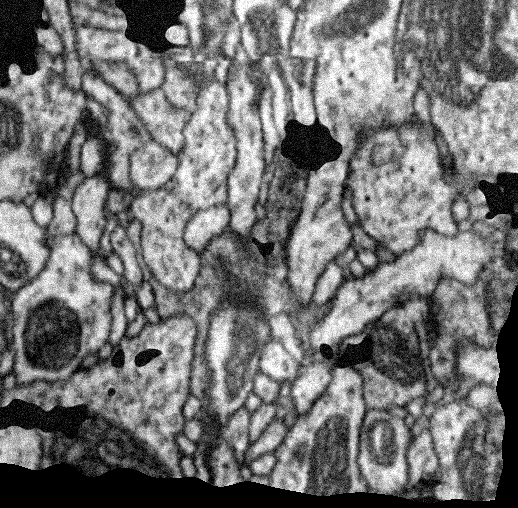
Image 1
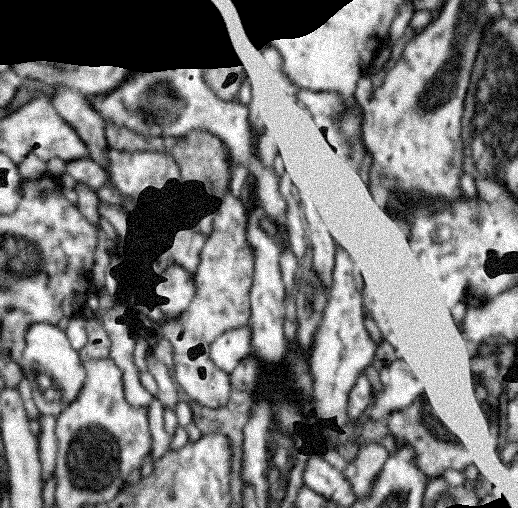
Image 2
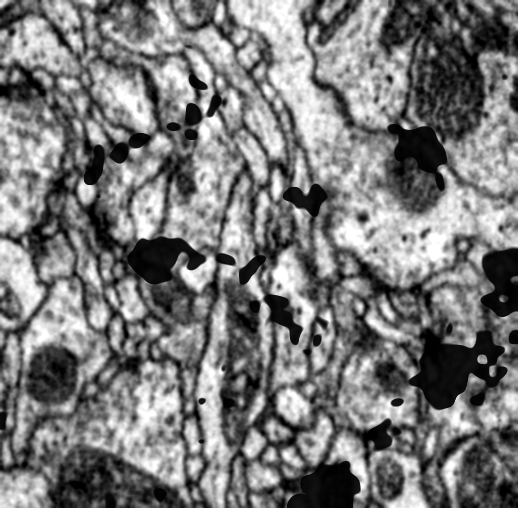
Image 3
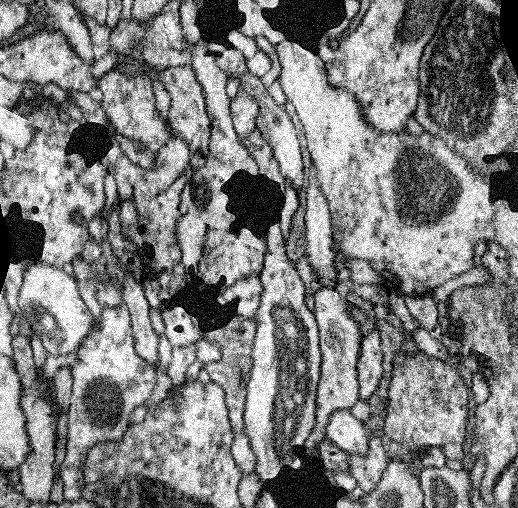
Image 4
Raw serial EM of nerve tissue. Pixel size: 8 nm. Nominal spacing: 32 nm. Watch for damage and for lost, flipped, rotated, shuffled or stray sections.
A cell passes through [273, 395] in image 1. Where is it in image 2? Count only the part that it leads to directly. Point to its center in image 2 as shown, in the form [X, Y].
[309, 501]

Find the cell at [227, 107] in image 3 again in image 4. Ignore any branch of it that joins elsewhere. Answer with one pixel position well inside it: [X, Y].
[244, 109]

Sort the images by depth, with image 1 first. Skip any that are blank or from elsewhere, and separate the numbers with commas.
1, 2, 3, 4

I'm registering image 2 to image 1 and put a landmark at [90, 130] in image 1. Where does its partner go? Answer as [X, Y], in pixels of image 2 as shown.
[112, 255]

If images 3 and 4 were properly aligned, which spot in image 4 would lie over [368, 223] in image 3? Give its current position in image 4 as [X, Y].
[384, 227]

